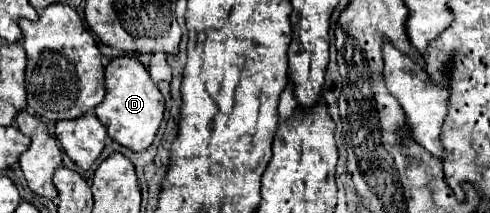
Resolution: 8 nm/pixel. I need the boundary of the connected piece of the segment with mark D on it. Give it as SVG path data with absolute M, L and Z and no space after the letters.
M116 57L106 67L106 97L104 103L96 107L94 115L108 129L108 135L114 141L134 153L142 153L152 145L162 123L164 97L136 57Z

